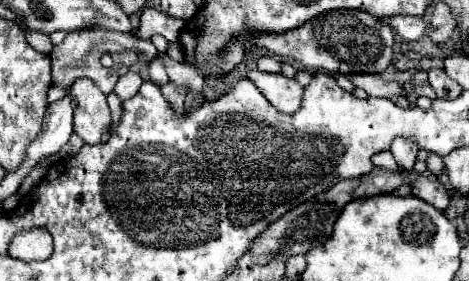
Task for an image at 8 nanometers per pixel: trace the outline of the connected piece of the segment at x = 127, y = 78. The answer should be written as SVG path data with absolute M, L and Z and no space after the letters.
M127 72L125 76L119 78L117 86L115 86L115 94L121 98L121 100L127 100L127 98L133 98L139 88L143 84L143 78L137 74L137 72Z

